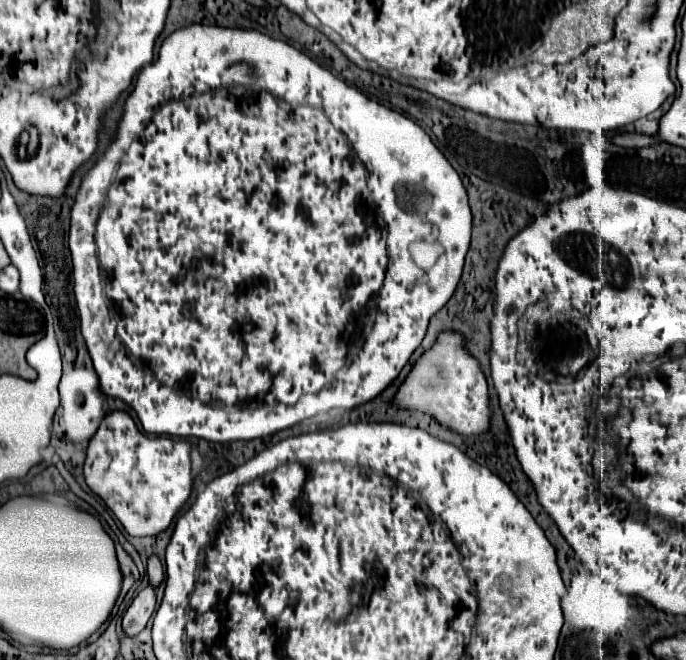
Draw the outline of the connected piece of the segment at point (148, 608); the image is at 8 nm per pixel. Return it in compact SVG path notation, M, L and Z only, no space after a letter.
M150 587L142 589L136 595L136 599L132 601L132 605L128 607L128 611L124 613L124 619L122 619L124 635L128 635L128 637L138 635L146 627L148 619L152 617L154 607L156 607L156 593L154 593L154 589L150 589Z

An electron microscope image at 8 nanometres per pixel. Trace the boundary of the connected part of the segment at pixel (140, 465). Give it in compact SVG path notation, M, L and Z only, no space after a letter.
M112 411L90 439L84 479L86 485L104 499L118 521L132 537L154 537L166 531L192 493L192 443L174 441L172 437L144 435L136 429L126 411Z

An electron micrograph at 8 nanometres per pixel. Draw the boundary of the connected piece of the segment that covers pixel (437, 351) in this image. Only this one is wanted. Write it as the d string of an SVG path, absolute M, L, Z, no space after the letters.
M442 331L436 343L420 355L404 383L398 387L392 405L430 415L438 425L464 437L484 435L492 421L488 381L482 373L482 365L468 351L466 337L454 331Z

